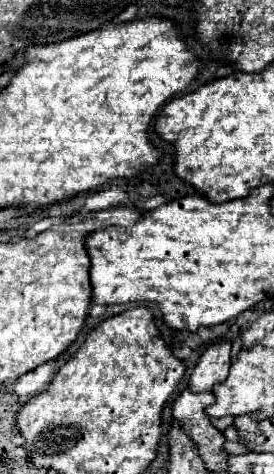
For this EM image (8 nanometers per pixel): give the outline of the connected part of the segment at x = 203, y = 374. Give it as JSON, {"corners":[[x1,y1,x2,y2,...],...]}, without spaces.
{"corners":[[218,341,204,351,196,369,192,371,188,389,192,391,212,391,216,383,226,381,230,369,230,341]]}

